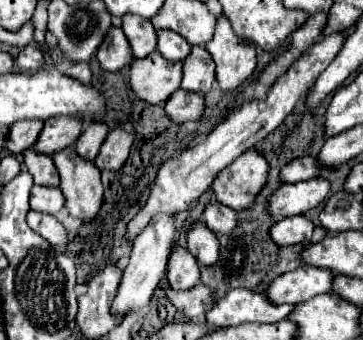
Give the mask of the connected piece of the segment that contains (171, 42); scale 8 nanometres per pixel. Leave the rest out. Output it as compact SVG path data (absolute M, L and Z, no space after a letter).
M156 31L158 33L158 53L162 53L170 61L184 61L190 55L190 47L182 35L174 31Z

